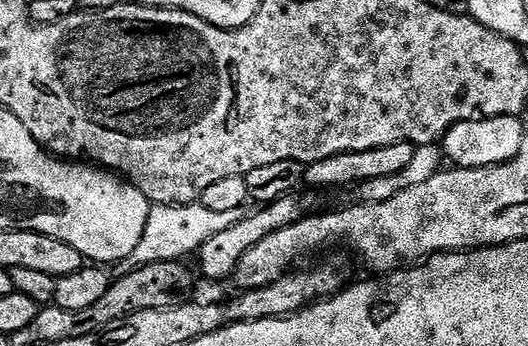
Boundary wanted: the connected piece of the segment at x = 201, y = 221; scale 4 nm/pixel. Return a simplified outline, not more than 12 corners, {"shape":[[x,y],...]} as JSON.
{"shape":[[152,205],[123,273],[183,261],[240,211]]}

